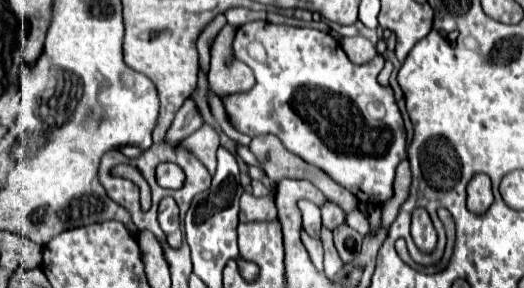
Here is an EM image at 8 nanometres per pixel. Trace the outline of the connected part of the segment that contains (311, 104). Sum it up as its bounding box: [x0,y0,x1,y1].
[224,22,406,204]

